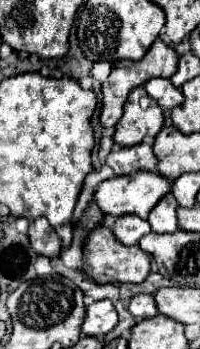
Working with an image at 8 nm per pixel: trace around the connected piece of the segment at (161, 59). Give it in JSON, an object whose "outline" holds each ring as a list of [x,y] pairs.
{"outline":[[[160,39],[150,47],[146,57],[142,57],[140,61],[114,61],[110,77],[102,83],[104,99],[102,99],[102,111],[100,111],[100,125],[102,127],[114,127],[118,123],[118,119],[122,117],[122,103],[128,99],[128,93],[134,87],[144,85],[152,77],[172,77],[176,73],[176,67],[178,67],[176,51]]]}

